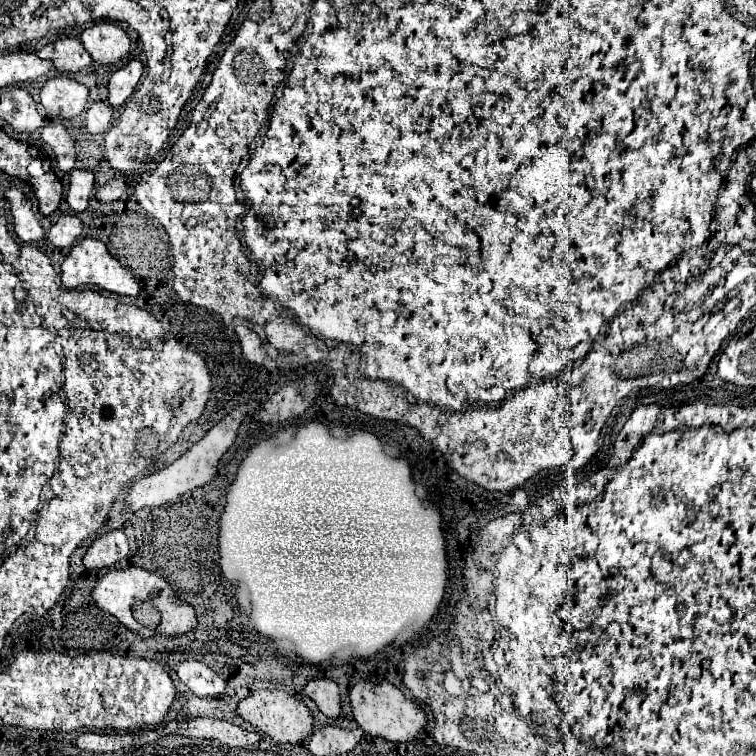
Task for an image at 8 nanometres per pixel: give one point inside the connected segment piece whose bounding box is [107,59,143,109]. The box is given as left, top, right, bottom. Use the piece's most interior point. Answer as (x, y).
(122, 83)

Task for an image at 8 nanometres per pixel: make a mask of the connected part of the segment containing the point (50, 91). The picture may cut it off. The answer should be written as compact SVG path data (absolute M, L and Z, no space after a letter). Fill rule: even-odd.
M55 77L49 79L41 89L41 105L49 117L73 119L85 111L89 89L75 79Z

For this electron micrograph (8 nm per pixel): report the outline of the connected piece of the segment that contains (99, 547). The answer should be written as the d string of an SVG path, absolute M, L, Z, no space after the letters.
M121 530L109 531L101 539L97 539L85 553L83 563L87 569L112 567L127 557L129 544L126 535Z

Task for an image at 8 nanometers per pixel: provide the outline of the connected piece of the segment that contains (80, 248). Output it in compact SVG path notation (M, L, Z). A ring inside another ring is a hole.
M85 237L83 241L79 241L71 253L65 257L63 265L61 265L63 273L61 273L61 283L67 287L67 289L75 289L79 285L97 285L109 293L115 293L115 295L139 295L141 291L141 285L137 283L137 279L107 251L107 245L101 243L99 239L93 239L93 237ZM107 283L109 285L115 285L115 289L107 289Z

